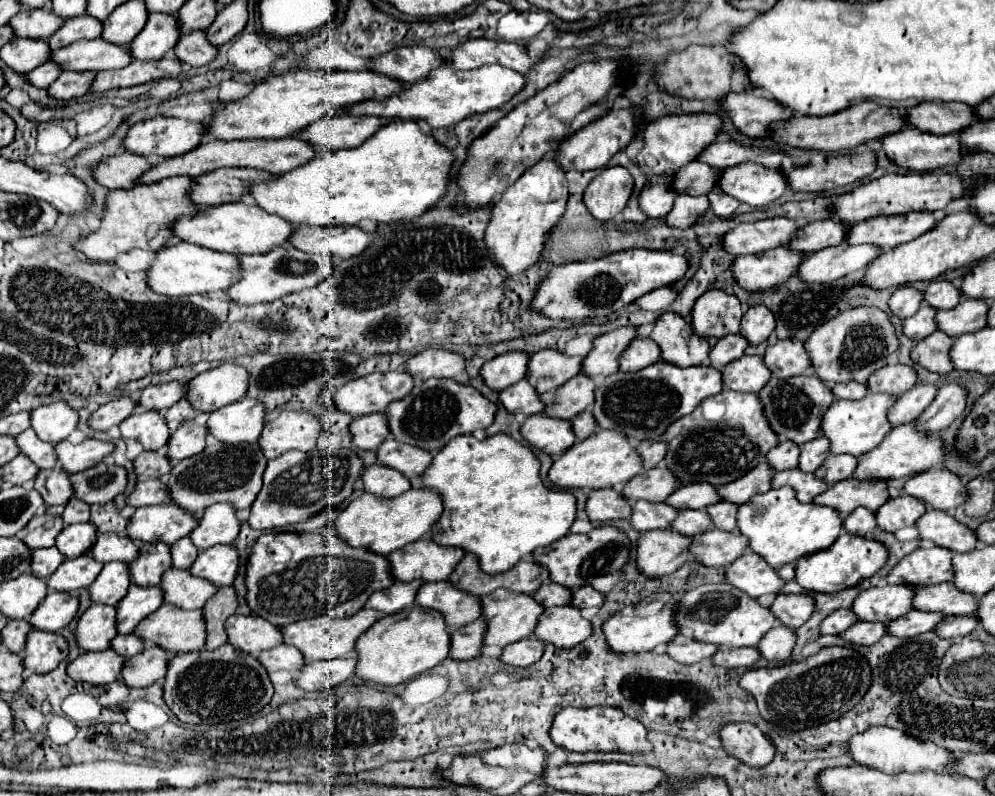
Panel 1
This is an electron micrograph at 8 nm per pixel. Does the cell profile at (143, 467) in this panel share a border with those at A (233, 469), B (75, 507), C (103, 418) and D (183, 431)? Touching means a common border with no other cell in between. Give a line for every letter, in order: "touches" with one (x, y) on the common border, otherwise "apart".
A: touches (169, 471)
B: apart
C: apart
D: touches (167, 456)

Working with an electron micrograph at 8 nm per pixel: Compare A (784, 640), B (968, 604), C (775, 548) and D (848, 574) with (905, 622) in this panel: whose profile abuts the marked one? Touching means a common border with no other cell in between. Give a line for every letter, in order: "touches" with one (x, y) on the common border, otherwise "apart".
A: apart
B: touches (929, 611)
C: apart
D: apart

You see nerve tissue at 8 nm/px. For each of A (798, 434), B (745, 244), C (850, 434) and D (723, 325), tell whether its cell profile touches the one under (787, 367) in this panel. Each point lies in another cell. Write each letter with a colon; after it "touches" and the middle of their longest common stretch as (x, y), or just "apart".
A: touches (789, 376)
B: apart
C: apart
D: apart

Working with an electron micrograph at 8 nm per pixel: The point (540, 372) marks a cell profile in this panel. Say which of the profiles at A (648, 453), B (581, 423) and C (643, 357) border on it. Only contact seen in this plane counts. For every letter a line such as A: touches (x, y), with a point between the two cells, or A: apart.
A: apart
B: apart
C: apart

